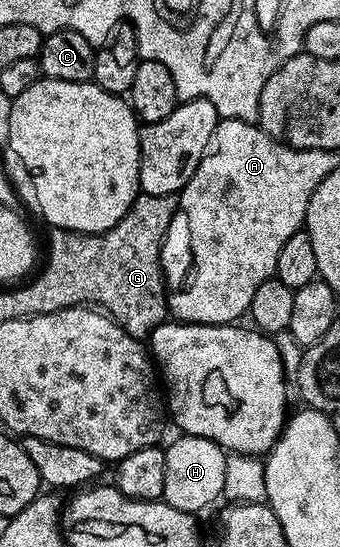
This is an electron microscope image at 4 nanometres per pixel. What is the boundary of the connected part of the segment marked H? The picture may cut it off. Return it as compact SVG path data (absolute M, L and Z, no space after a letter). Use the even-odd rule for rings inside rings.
M182 434L171 446L165 447L165 452L164 492L161 501L180 512L197 515L198 510L212 505L217 498L223 497L224 464L228 454L222 447L207 438Z

